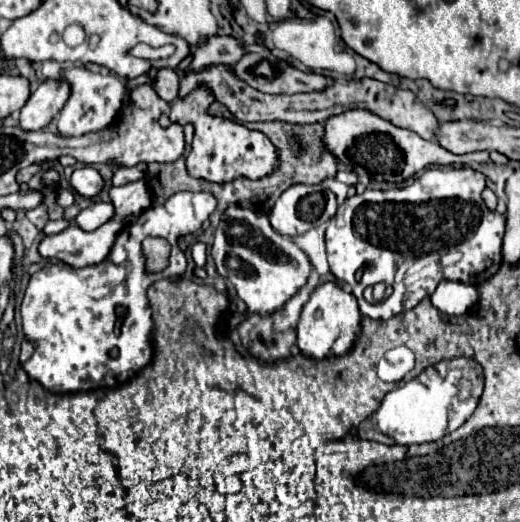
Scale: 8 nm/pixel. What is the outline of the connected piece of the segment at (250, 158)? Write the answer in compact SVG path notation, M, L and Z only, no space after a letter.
M197 88L185 98L177 98L171 106L169 118L177 124L193 124L195 138L193 150L187 156L187 170L195 178L205 178L209 182L229 182L235 178L263 178L277 168L277 150L271 140L255 130L247 130L243 124L229 122L225 118L215 118L207 114L207 106L213 102L213 96L207 88Z

